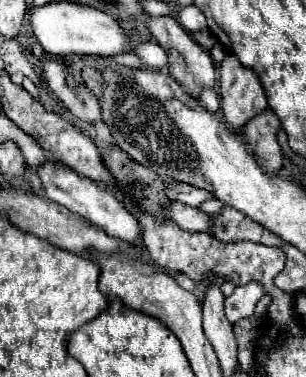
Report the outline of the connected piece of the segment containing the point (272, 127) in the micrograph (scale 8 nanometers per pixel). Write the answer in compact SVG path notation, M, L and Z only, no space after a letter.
M270 109L262 111L244 127L246 145L250 153L258 157L262 169L266 169L270 177L282 169L282 161L284 161L280 145L276 141L278 129L280 129L280 121Z

